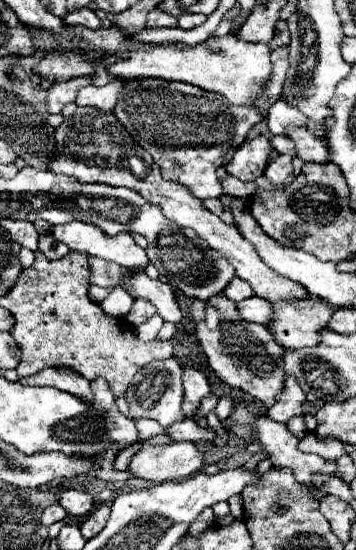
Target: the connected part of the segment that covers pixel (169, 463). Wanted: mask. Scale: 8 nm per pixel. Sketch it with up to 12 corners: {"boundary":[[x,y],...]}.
{"boundary":[[196,443],[150,445],[130,471],[154,483],[182,481],[202,469]]}

